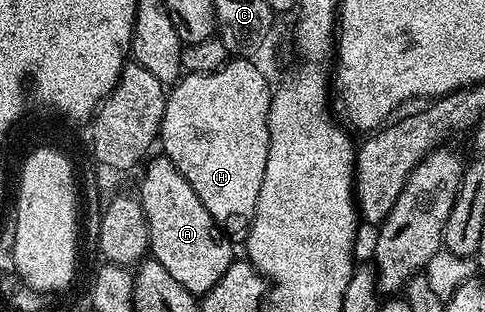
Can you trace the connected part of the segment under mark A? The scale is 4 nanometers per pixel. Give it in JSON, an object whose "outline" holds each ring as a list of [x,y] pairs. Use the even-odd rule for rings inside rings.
{"outline":[[[164,156],[150,157],[144,163],[145,179],[141,182],[139,201],[149,233],[149,254],[171,277],[179,280],[187,292],[203,296],[219,282],[219,276],[235,261],[234,243],[215,224],[211,212],[203,208],[203,200],[195,196],[195,188],[183,180],[183,176]]]}

